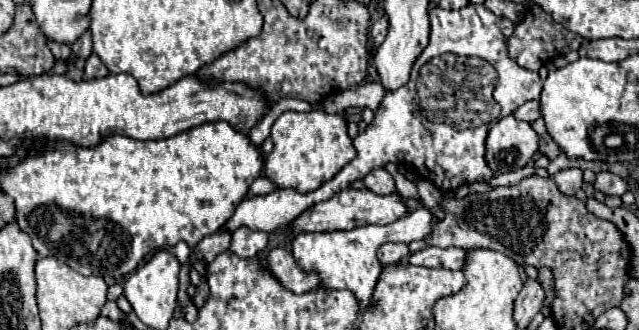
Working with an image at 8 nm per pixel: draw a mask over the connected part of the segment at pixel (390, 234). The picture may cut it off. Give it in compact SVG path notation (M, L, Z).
M418 209L390 225L366 225L352 231L332 231L332 233L300 233L292 241L292 253L296 263L304 273L316 273L320 277L322 289L346 289L354 293L360 311L374 305L374 287L380 277L382 265L378 263L376 251L388 241L416 241L424 239L432 229L432 213Z

